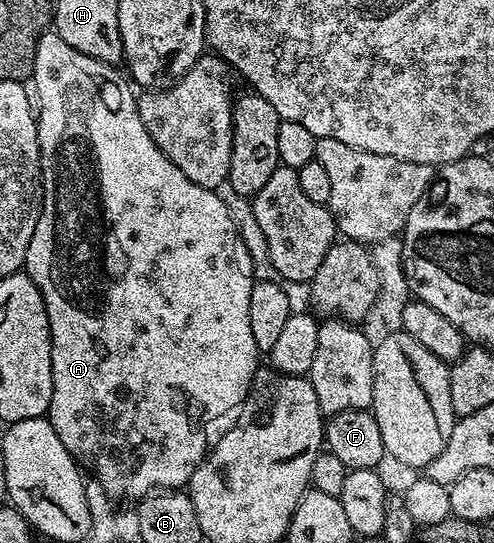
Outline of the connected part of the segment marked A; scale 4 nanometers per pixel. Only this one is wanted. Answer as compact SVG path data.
M46 31L37 40L35 67L33 68L31 81L32 84L37 84L37 93L35 89L35 105L39 110L36 114L36 119L37 134L41 144L40 184L42 186L45 185L45 189L43 188L41 199L41 214L35 223L35 235L31 235L31 243L27 247L23 269L24 272L29 274L29 278L35 283L35 287L39 287L39 291L43 295L43 303L47 307L47 319L49 320L49 330L51 331L51 379L53 380L53 390L51 391L51 403L49 404L47 419L51 423L51 427L55 427L55 435L59 435L59 439L63 439L63 447L67 447L69 454L81 463L89 463L89 449L141 449L141 453L137 453L137 461L133 461L133 473L141 473L141 481L137 481L137 485L141 485L141 489L137 489L137 499L140 499L154 492L153 481L161 481L158 486L158 490L161 491L177 489L173 481L181 482L183 487L188 486L194 471L205 460L207 450L211 445L211 437L209 441L208 435L205 434L205 428L212 421L217 421L220 417L227 416L229 412L232 414L234 411L240 410L241 404L245 402L245 396L249 394L253 376L256 375L259 368L259 362L257 362L259 350L254 337L251 335L251 319L247 316L247 307L251 303L251 287L255 280L253 264L251 263L251 255L247 255L247 247L243 243L241 232L238 231L236 223L231 219L231 215L223 203L223 199L216 191L207 187L199 187L199 183L191 183L191 179L187 179L187 175L183 175L183 171L179 171L179 167L175 167L175 163L171 163L163 155L163 151L157 146L155 139L151 139L147 127L143 127L143 119L137 110L137 97L135 93L132 93L134 90L128 84L125 86L121 82L121 77L117 72L118 70L114 66L103 63L91 55L83 55L83 51L75 51L75 47L63 43L63 39L59 39L59 35L55 31Z

